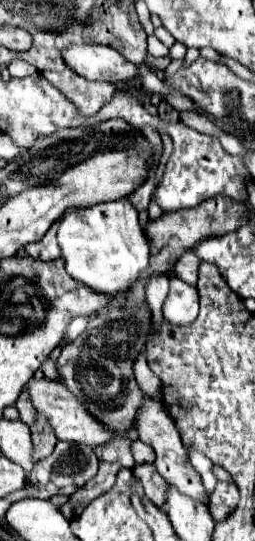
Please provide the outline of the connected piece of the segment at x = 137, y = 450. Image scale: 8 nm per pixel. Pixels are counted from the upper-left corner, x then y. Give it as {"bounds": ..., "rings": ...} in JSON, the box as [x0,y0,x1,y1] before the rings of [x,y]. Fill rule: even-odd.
{"bounds":[132,439,154,463],"rings":[[[136,439],[132,443],[132,455],[134,455],[136,463],[152,463],[154,461],[154,449],[146,447],[140,439]]]}

